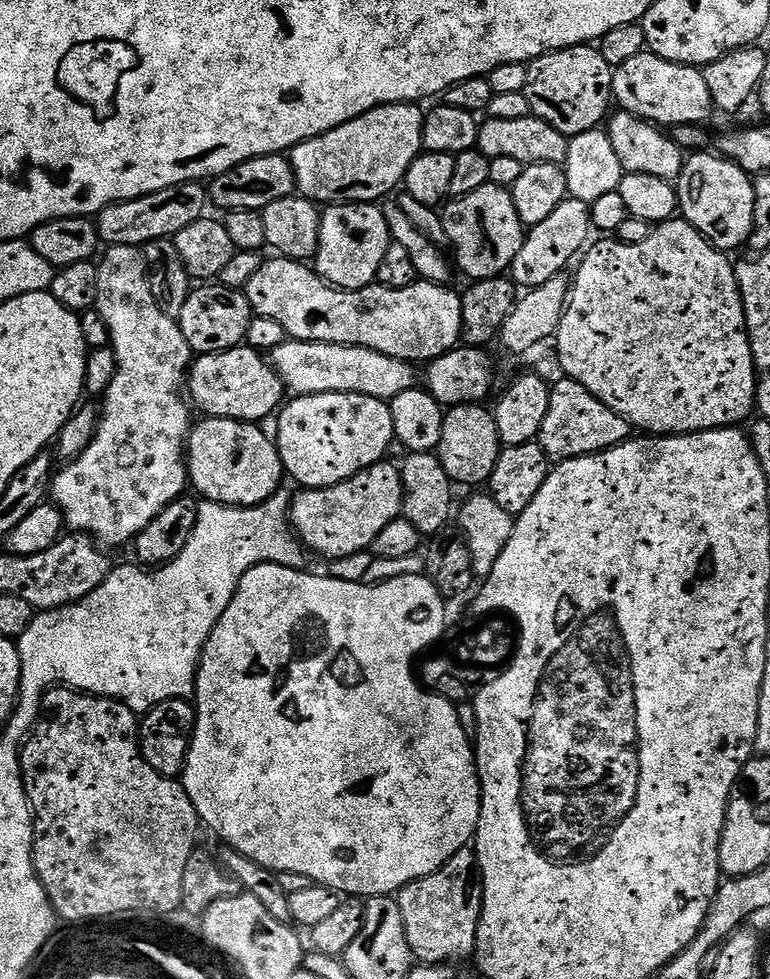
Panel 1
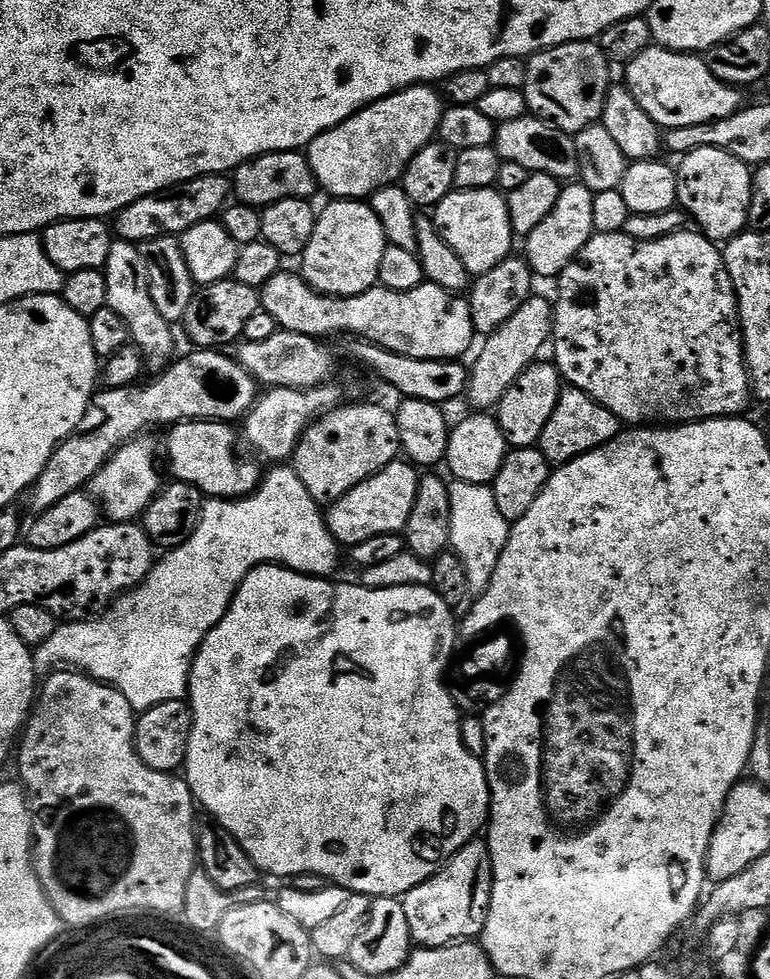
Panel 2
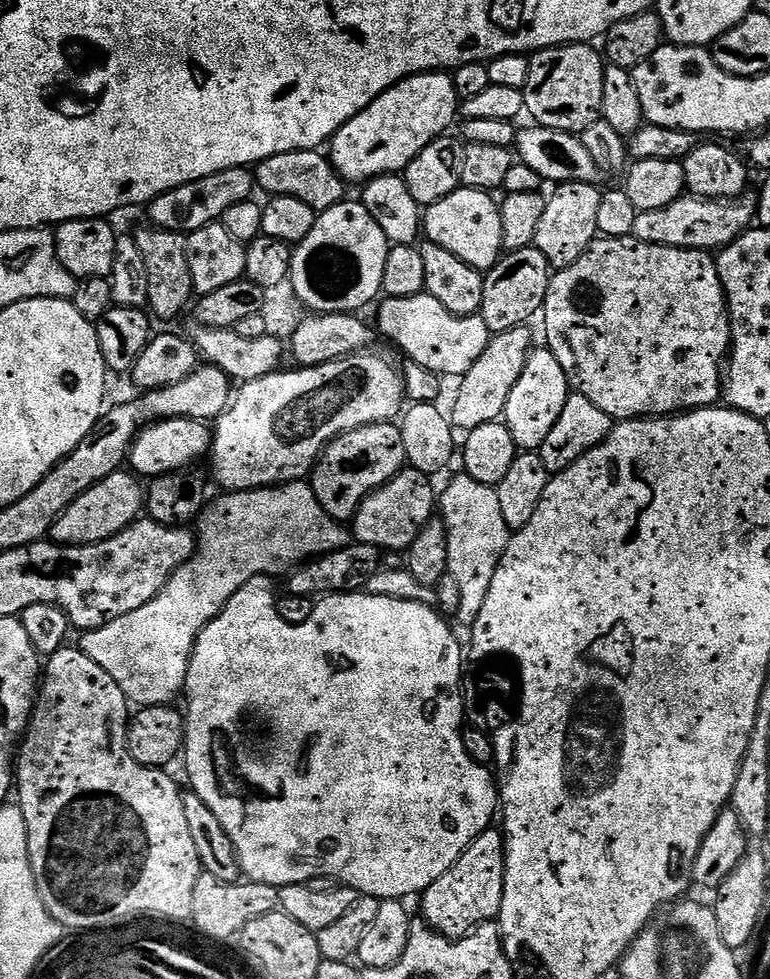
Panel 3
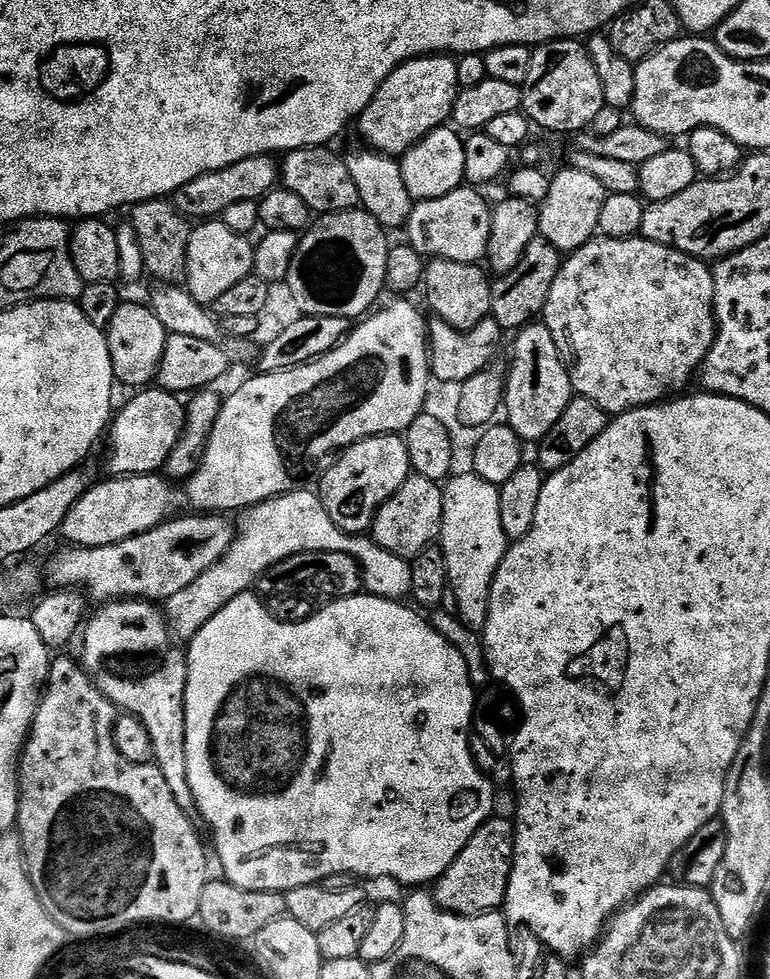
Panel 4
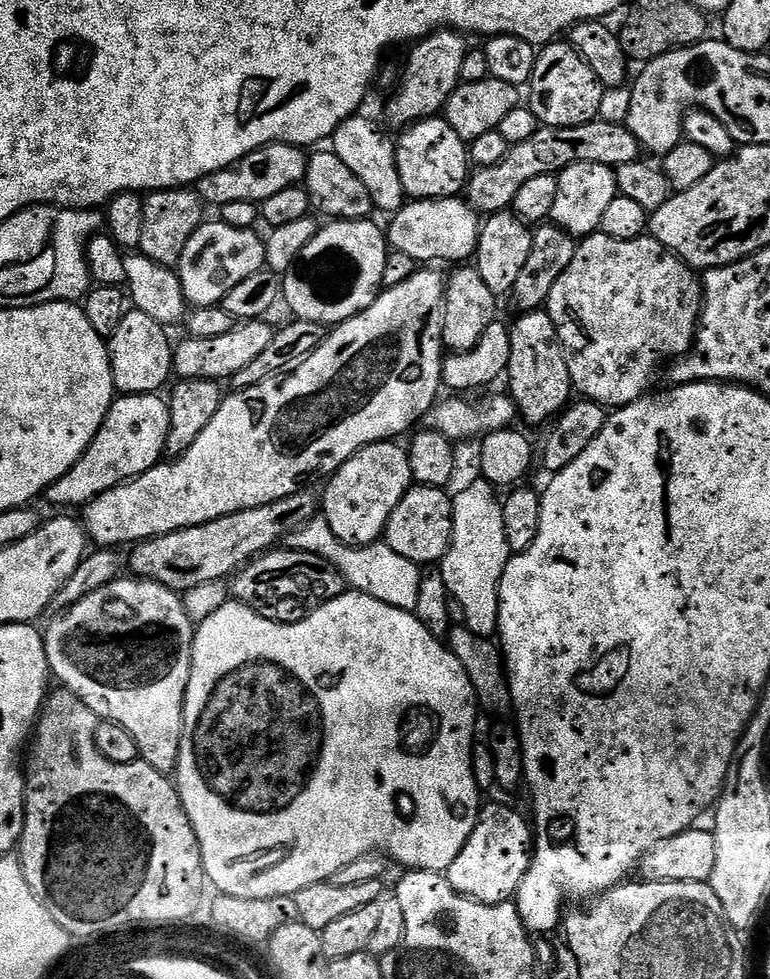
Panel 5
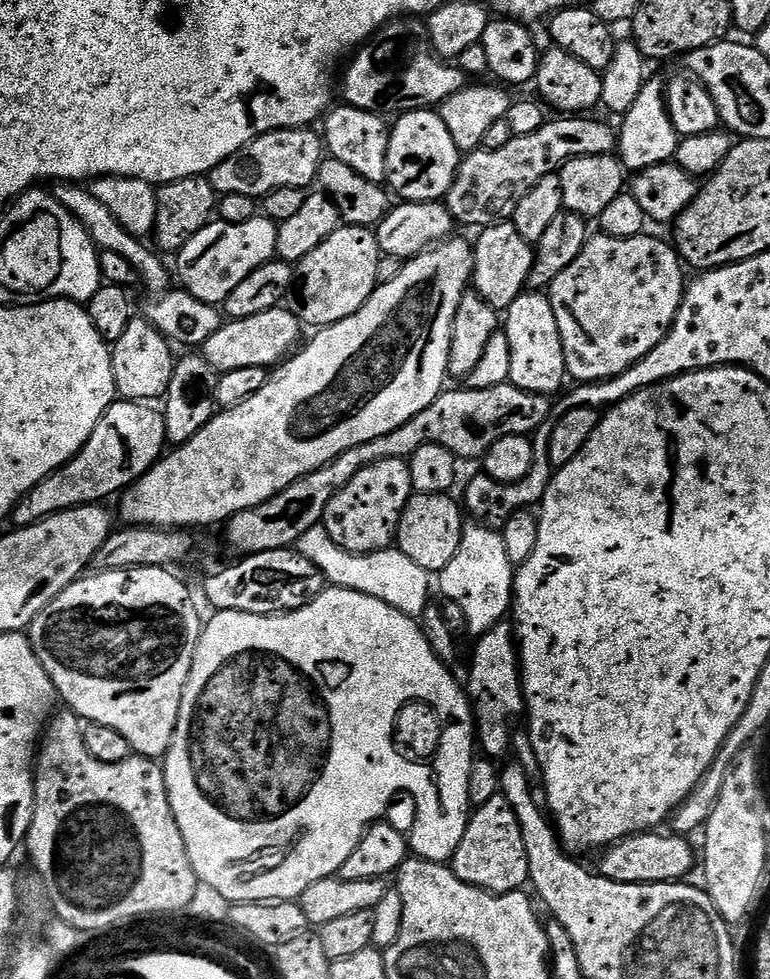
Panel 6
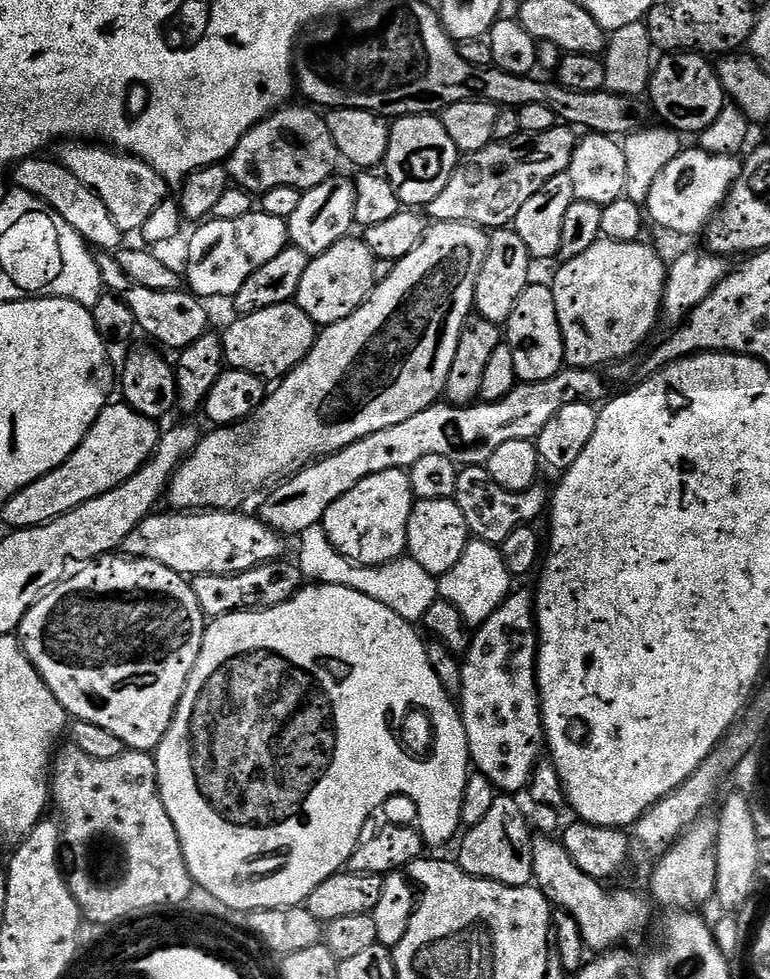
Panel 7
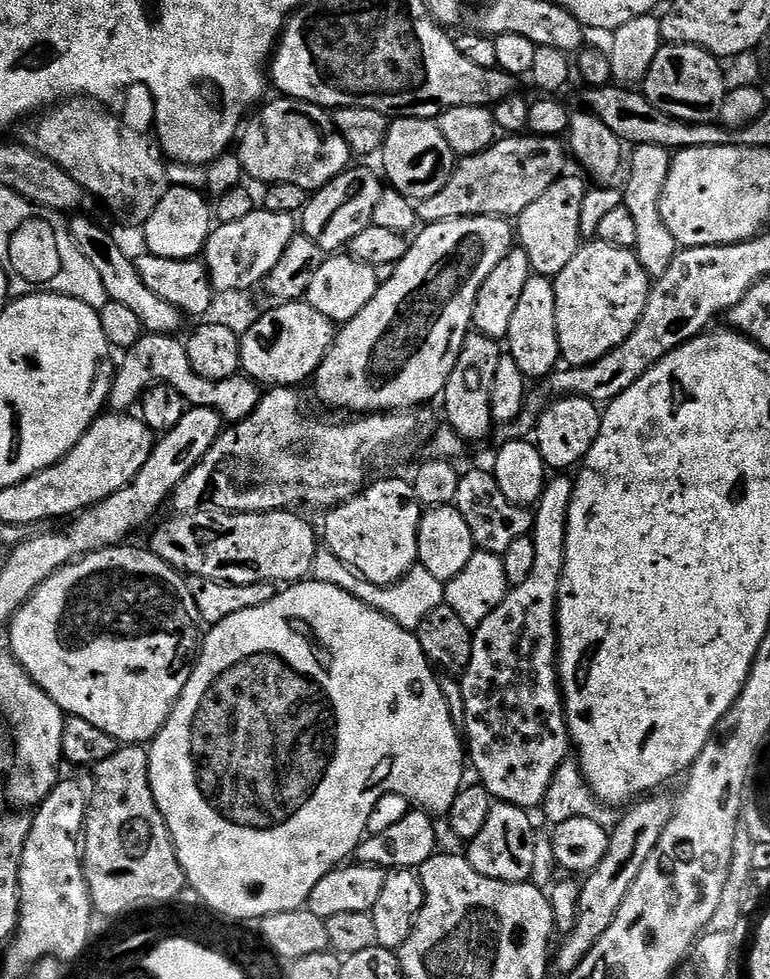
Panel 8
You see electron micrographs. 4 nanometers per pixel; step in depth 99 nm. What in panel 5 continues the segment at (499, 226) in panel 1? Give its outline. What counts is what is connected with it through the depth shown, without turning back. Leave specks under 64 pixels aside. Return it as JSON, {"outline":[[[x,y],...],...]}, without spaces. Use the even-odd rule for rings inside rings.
{"outline":[[[467,199],[412,200],[405,203],[391,220],[392,225],[387,225],[386,228],[389,245],[395,251],[410,254],[410,258],[418,262],[424,260],[468,262],[476,255],[482,220],[468,204]]]}

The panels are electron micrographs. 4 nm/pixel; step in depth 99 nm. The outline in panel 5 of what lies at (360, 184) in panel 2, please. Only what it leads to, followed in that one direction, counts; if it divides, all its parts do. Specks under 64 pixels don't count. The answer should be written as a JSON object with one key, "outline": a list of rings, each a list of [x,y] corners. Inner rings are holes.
{"outline":[[[441,30],[431,32],[423,40],[415,41],[412,53],[408,56],[408,69],[402,72],[398,80],[398,87],[395,89],[396,97],[388,104],[388,116],[399,126],[411,126],[419,120],[430,120],[439,117],[444,111],[446,102],[450,94],[462,83],[460,75],[462,74],[462,62],[466,59],[470,47],[469,37],[465,33],[455,30]]]}

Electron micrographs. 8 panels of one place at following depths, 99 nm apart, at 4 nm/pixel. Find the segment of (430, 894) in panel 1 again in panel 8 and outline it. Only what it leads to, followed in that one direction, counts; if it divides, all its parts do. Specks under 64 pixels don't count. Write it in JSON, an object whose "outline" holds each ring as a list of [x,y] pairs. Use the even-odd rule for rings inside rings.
{"outline":[[[493,803],[490,818],[482,826],[478,838],[467,845],[466,855],[470,866],[486,878],[494,878],[507,884],[523,884],[531,881],[531,870],[534,865],[534,854],[538,851],[536,832],[532,829],[532,820],[527,811],[513,804]]]}

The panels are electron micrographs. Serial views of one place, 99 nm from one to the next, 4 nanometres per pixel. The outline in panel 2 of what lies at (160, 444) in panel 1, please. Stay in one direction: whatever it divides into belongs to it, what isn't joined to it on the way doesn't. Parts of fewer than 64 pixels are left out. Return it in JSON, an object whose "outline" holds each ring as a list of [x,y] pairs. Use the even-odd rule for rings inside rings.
{"outline":[[[117,239],[110,246],[110,258],[106,258],[103,269],[106,278],[106,294],[108,307],[114,314],[126,322],[131,343],[139,348],[149,365],[164,366],[173,359],[172,351],[176,348],[176,336],[173,325],[169,324],[158,309],[154,307],[154,298],[150,298],[150,282],[146,278],[146,265],[139,247],[129,240]],[[148,434],[137,436],[129,444],[124,444],[109,458],[106,466],[94,474],[90,495],[109,521],[118,524],[139,521],[150,502],[160,492],[162,479],[160,480],[160,468],[156,465],[156,444],[150,437]]]}

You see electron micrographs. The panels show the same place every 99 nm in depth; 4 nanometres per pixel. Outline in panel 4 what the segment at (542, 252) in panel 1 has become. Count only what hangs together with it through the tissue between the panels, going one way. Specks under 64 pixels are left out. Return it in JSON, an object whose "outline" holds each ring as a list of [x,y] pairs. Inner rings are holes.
{"outline":[[[571,166],[555,173],[550,182],[550,191],[538,206],[540,209],[540,235],[544,236],[562,254],[576,252],[598,233],[598,213],[609,196],[606,186],[590,174]]]}

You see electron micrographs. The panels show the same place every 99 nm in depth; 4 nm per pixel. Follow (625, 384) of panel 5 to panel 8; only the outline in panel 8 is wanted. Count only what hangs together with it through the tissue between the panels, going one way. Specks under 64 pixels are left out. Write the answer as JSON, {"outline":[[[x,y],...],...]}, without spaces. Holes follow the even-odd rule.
{"outline":[[[598,239],[581,243],[566,270],[554,278],[554,310],[563,363],[573,368],[593,364],[617,348],[642,318],[649,287],[649,274],[633,249],[610,246]]]}

